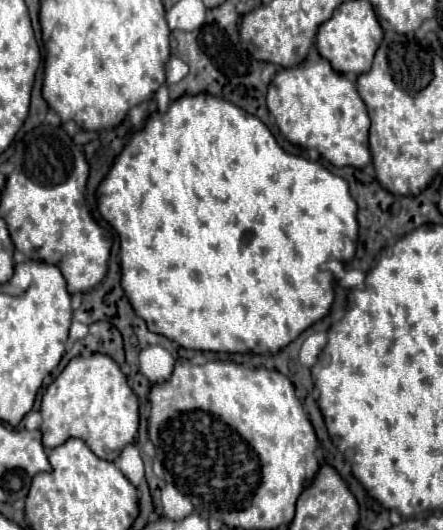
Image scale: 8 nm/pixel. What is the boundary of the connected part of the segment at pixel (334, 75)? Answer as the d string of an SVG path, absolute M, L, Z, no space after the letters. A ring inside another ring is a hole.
M305 59L301 65L295 67L287 67L277 71L277 75L273 77L269 91L267 91L267 107L271 111L271 115L275 115L275 121L281 129L281 133L295 145L301 147L315 147L329 163L333 163L335 167L365 167L367 163L371 163L371 153L369 153L369 115L365 109L365 103L361 101L355 83L347 79L347 75L337 73L329 61L325 59Z

